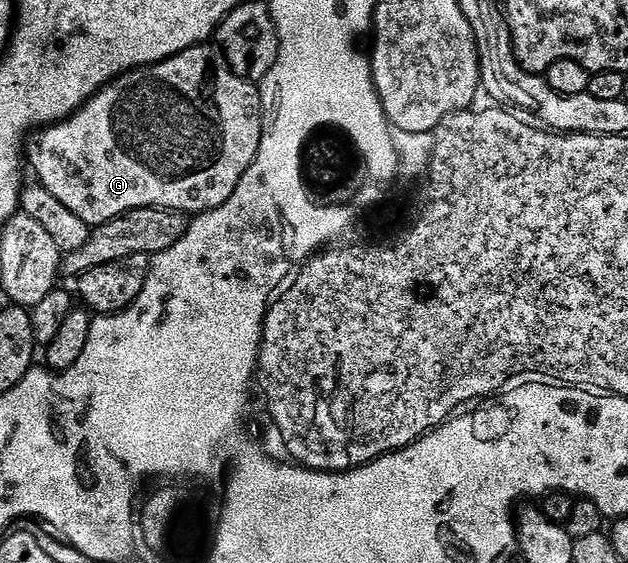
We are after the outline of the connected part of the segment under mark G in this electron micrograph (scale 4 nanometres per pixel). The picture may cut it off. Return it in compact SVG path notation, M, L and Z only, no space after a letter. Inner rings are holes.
M212 45L191 47L174 57L164 59L160 63L152 63L148 67L137 67L134 71L127 71L113 79L93 99L89 99L83 107L60 123L53 123L39 132L40 140L37 143L29 142L26 147L26 159L36 170L39 186L45 187L70 213L82 217L91 228L100 227L127 211L142 209L143 207L169 207L172 211L185 213L203 213L218 209L232 196L234 189L238 189L238 181L250 169L254 157L260 151L260 138L264 132L264 116L260 106L260 88L251 79L243 79L241 75L232 72L232 66L224 57L224 52Z

